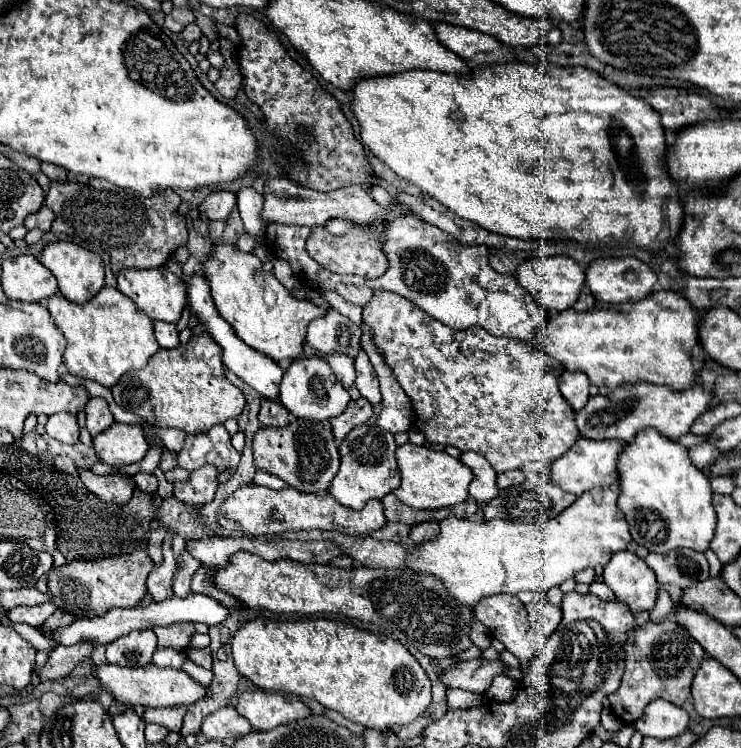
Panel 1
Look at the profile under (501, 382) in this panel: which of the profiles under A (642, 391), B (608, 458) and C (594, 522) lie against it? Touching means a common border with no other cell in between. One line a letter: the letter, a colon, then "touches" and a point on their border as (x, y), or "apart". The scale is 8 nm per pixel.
A: touches (576, 425)
B: touches (566, 451)
C: apart

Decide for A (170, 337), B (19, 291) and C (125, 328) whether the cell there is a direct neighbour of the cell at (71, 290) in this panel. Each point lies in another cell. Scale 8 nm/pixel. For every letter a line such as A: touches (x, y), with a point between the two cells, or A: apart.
A: apart
B: touches (49, 271)
C: touches (76, 301)

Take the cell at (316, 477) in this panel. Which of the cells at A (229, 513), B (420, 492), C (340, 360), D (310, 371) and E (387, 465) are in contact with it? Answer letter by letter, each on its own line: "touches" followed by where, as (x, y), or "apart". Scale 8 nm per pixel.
A: touches (301, 491)
B: apart
C: apart
D: touches (310, 419)
E: touches (338, 467)

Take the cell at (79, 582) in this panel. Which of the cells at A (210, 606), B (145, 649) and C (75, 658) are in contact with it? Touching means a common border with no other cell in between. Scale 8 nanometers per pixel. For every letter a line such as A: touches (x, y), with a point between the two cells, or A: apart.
A: touches (107, 612)
B: apart
C: apart

